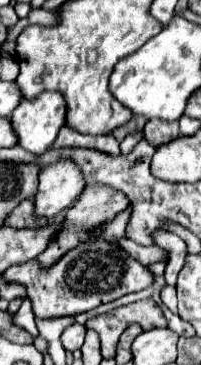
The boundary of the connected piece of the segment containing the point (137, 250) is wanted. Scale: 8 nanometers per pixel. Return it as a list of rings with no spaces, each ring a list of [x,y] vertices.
[[[115,239],[113,243],[117,243],[123,251],[127,251],[133,259],[137,259],[143,265],[149,265],[149,263],[155,263],[155,261],[161,261],[161,259],[167,259],[167,253],[161,247],[157,247],[157,245],[143,247],[143,245],[137,245],[131,239]]]

